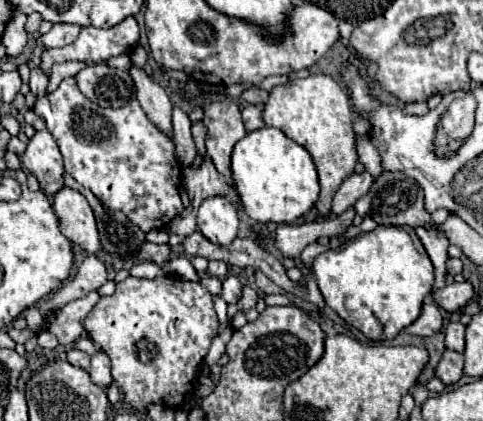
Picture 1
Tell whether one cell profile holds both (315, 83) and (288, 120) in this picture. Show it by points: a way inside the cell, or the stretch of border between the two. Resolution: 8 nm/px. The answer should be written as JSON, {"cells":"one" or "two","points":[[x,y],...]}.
{"cells":"one","points":[[299,99]]}

